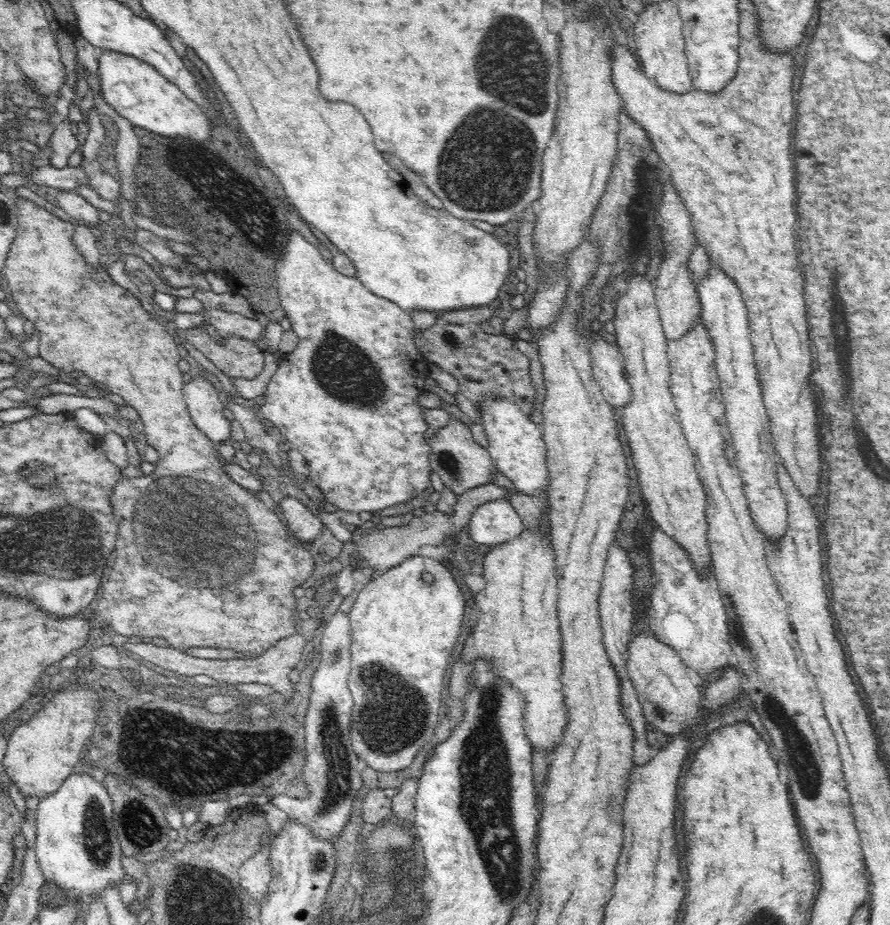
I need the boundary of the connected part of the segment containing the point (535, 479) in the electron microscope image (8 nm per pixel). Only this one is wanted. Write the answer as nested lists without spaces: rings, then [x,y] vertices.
[[[508,398],[486,399],[479,414],[489,441],[488,452],[498,470],[512,480],[515,490],[526,495],[540,494],[550,476],[545,465],[546,443],[542,440],[542,427],[530,420],[530,415],[524,413],[518,403]]]

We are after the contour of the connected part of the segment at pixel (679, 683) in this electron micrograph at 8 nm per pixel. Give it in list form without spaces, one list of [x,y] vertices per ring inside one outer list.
[[[641,630],[630,641],[626,670],[648,725],[666,735],[676,735],[682,728],[690,726],[698,714],[700,691],[690,680],[688,666],[682,662],[678,651],[669,644],[662,644],[658,636],[650,636],[650,632]]]

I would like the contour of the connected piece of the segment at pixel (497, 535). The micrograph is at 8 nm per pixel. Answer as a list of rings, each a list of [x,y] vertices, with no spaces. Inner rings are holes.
[[[506,498],[479,506],[468,522],[470,534],[480,545],[494,547],[514,540],[524,529],[520,515]]]

